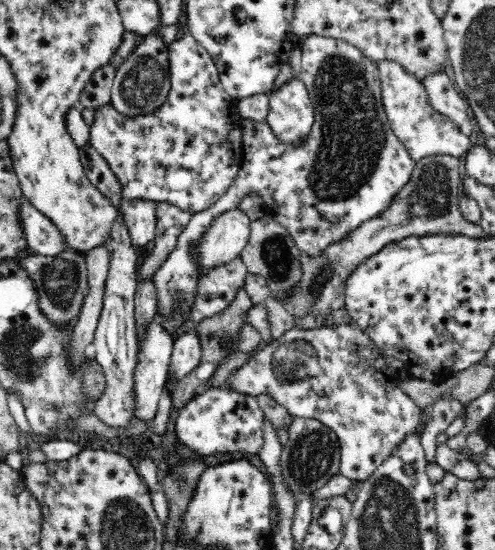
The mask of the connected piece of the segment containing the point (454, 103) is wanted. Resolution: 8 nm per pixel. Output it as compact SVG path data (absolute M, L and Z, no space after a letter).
M439 72L427 76L422 81L423 87L428 95L431 107L451 120L459 132L467 137L473 133L473 126L471 126L471 117L467 109L470 106L464 98L459 96L455 90L453 81L449 79L445 72Z

